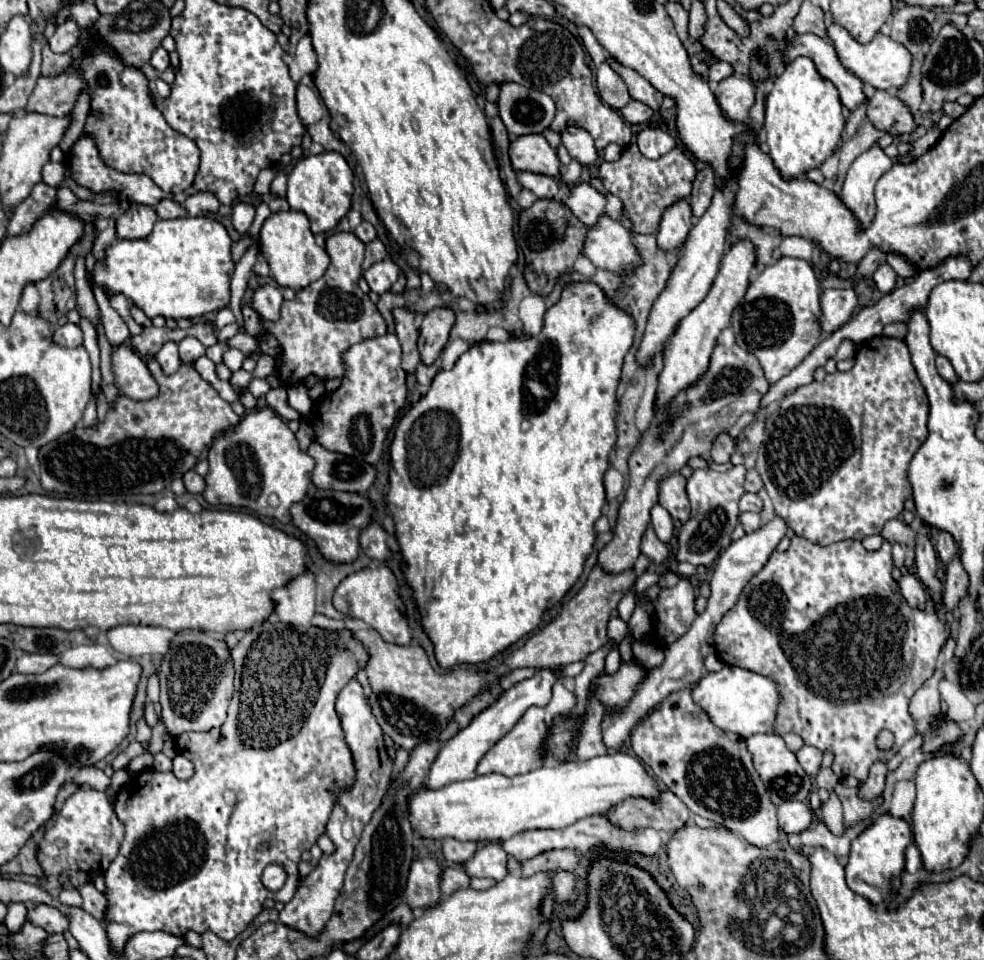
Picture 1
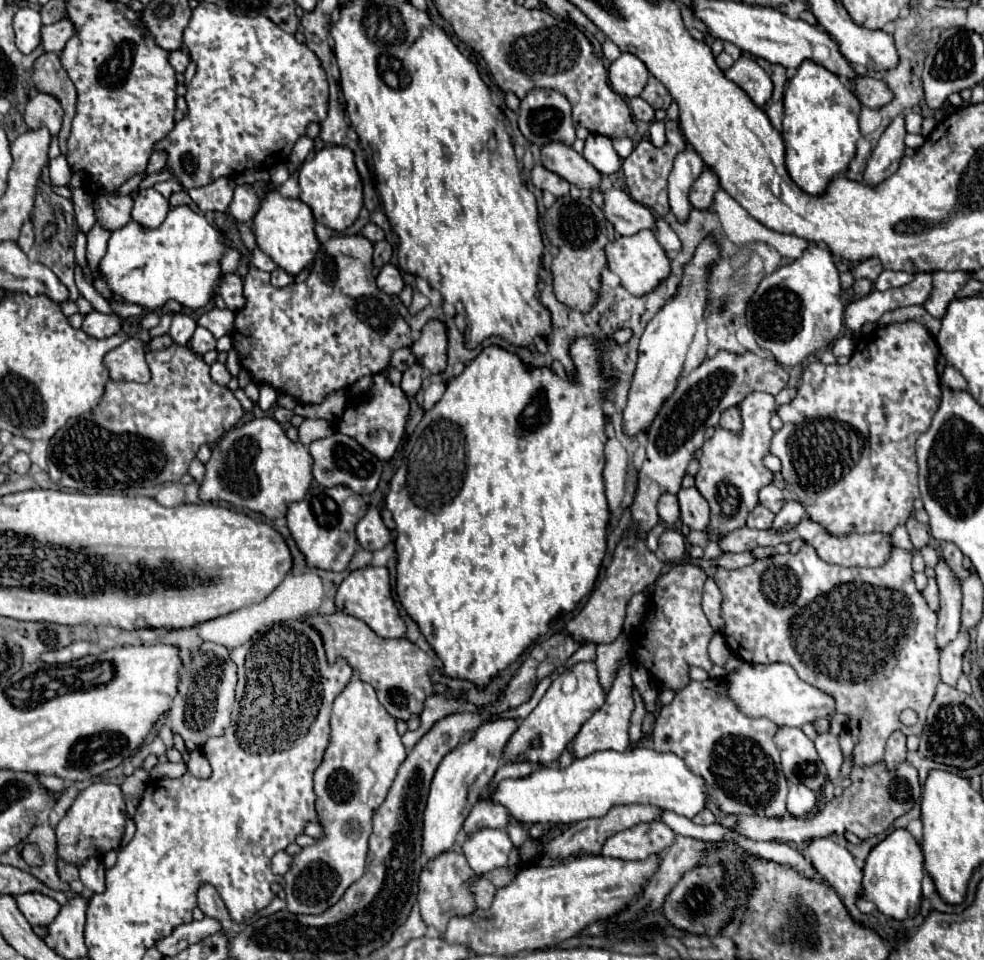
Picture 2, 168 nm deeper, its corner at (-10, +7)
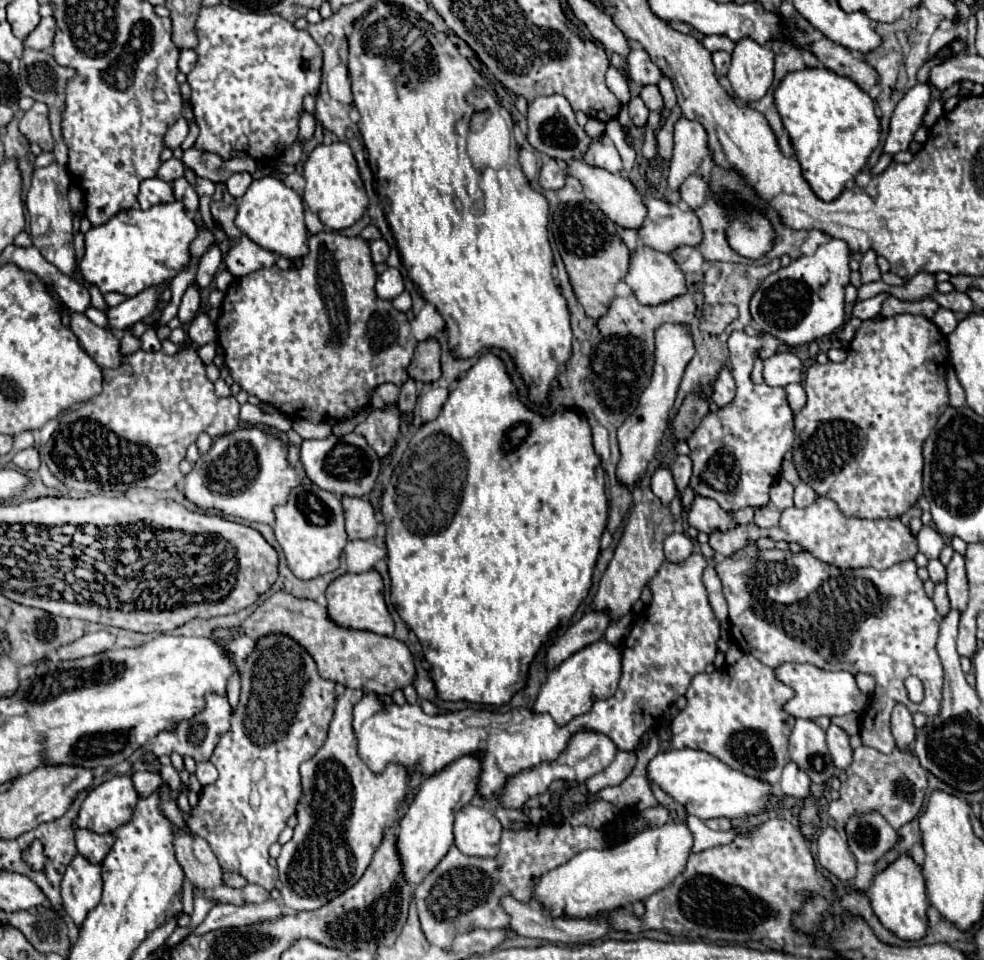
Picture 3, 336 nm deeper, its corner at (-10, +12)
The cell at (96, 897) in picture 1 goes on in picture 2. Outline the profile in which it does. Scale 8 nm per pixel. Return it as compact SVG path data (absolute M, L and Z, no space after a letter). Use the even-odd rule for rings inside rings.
M90 859L86 865L80 867L80 881L88 889L90 895L94 893L104 893L106 883L104 883L104 865L100 859Z

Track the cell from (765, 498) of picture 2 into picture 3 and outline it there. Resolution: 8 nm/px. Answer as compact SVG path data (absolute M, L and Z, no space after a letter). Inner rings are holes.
M780 478L776 484L772 484L772 490L770 490L770 502L778 508L778 510L784 510L784 508L790 508L794 502L792 502L792 494L794 494L794 486L790 482L786 482L784 478Z

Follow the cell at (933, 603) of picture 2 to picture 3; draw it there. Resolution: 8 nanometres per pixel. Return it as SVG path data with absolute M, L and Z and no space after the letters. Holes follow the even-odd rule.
M936 584L934 588L934 606L938 610L940 616L946 616L950 612L950 602L948 602L948 594L946 594L946 584Z

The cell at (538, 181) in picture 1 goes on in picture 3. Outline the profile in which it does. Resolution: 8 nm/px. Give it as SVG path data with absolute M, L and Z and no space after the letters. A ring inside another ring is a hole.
M550 160L542 166L540 172L540 186L544 190L560 190L564 186L564 170L558 166L556 160Z

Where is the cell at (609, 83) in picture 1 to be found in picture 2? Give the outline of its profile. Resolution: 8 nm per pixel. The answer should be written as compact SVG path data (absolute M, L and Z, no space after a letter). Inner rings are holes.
M622 53L616 61L612 61L610 69L608 69L608 77L610 77L610 85L612 89L626 97L638 97L648 81L648 69L646 65L632 53Z

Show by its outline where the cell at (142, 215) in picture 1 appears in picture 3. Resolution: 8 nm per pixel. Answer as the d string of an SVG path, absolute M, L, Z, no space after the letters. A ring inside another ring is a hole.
M148 178L140 184L140 194L138 194L138 202L142 210L148 210L154 204L160 202L174 202L174 194L172 194L172 184L164 182L160 178Z

